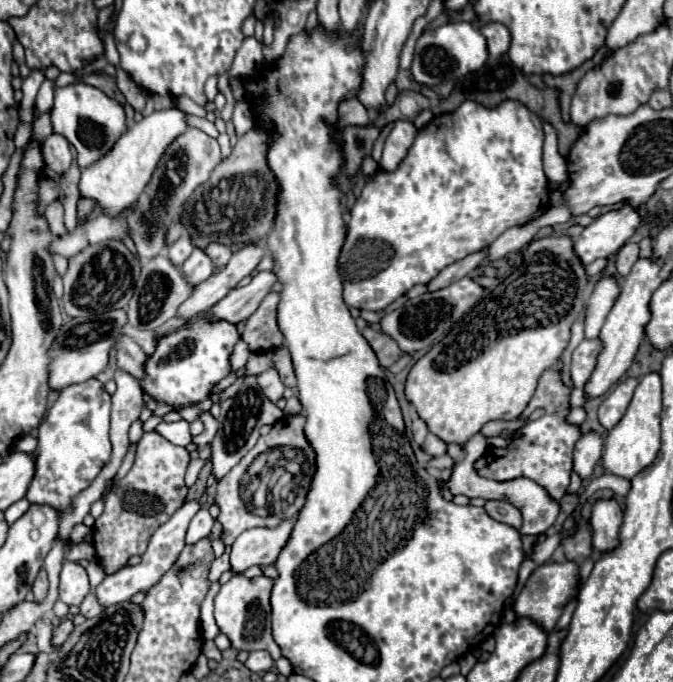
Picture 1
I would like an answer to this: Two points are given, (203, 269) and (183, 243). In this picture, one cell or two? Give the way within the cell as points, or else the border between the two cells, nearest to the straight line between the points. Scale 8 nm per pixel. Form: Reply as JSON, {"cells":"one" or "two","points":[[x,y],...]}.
{"cells":"two","points":[[181,268],[183,266],[183,263],[185,263],[185,261],[187,261],[187,259],[191,256],[191,253],[193,252],[194,248]]}

